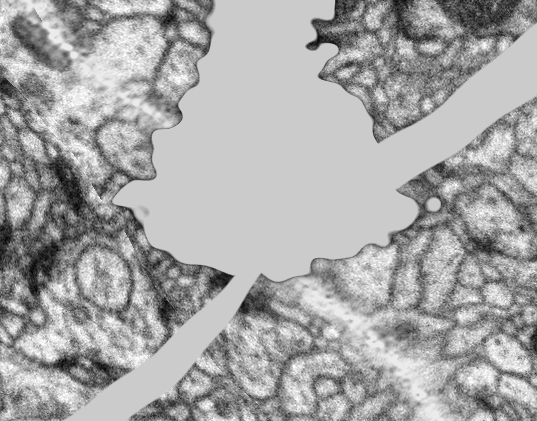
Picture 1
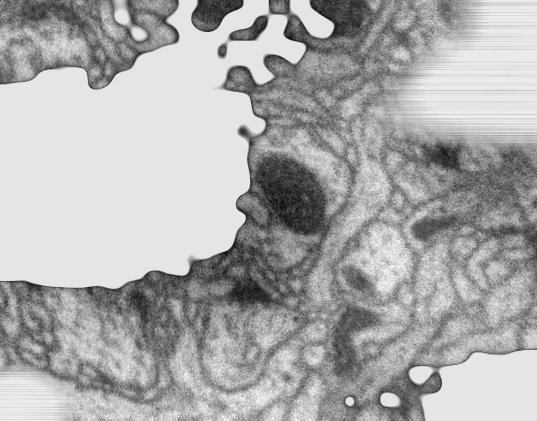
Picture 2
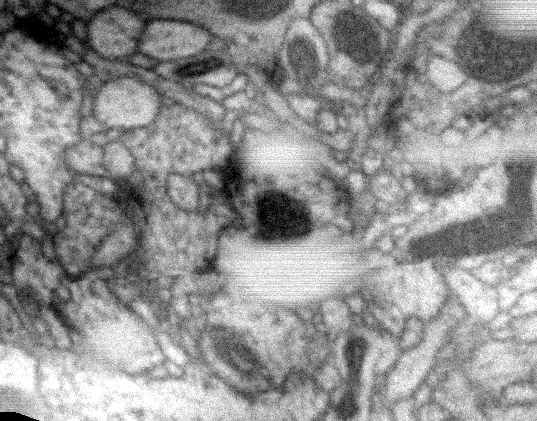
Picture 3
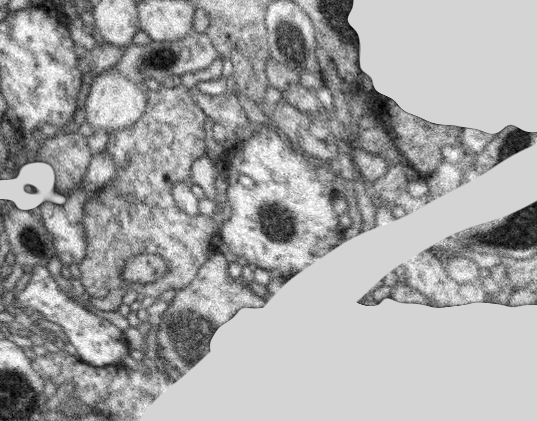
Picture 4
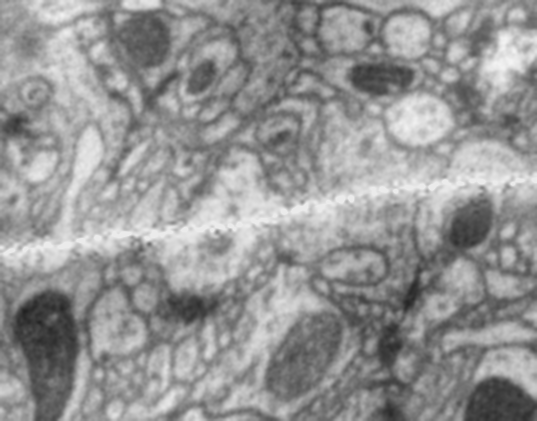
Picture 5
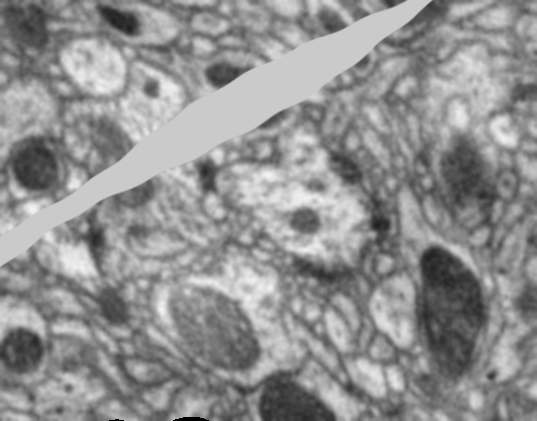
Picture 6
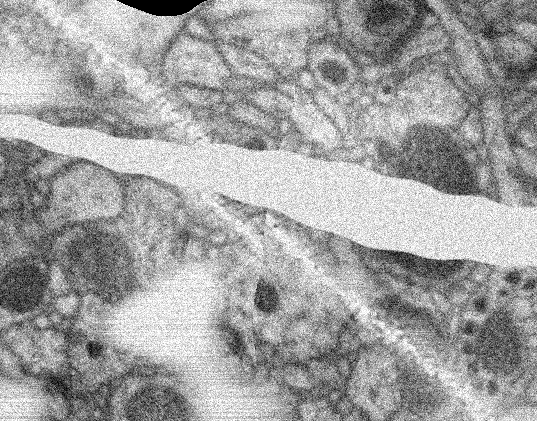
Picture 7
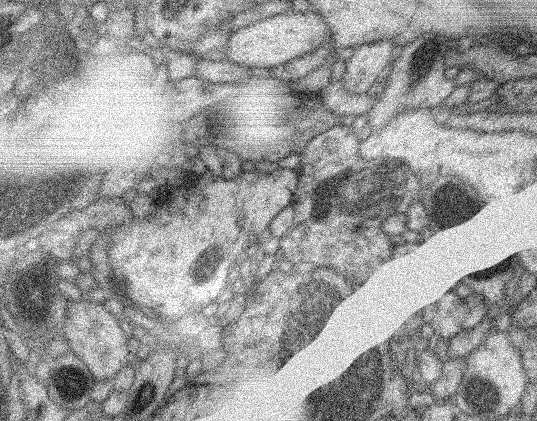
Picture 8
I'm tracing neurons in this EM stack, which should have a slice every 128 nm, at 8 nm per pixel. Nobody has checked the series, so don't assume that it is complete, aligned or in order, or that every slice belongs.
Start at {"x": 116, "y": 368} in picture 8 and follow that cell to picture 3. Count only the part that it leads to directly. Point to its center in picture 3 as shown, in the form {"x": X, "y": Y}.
{"x": 412, "y": 287}

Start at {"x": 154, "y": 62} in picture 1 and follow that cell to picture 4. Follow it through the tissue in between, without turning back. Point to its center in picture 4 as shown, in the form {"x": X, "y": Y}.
{"x": 112, "y": 102}

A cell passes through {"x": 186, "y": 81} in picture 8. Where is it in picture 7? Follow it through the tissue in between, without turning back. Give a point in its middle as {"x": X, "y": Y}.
{"x": 314, "y": 127}

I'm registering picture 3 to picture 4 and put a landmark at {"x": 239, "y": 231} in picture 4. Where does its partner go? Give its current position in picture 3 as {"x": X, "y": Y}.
{"x": 243, "y": 245}

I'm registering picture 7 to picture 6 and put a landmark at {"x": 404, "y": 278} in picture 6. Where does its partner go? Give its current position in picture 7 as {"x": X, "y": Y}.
{"x": 378, "y": 343}

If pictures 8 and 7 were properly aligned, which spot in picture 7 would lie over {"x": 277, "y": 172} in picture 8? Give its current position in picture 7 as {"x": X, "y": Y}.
{"x": 206, "y": 245}

